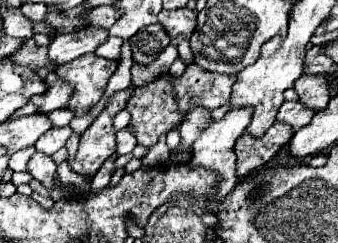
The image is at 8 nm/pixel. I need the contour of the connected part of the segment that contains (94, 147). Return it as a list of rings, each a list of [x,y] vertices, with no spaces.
[[[133,88],[115,92],[109,98],[109,104],[101,110],[101,114],[91,122],[91,126],[81,134],[79,150],[71,168],[77,174],[83,174],[91,180],[91,176],[101,168],[105,158],[115,150],[115,132],[113,132],[113,118],[121,112],[131,98]]]

